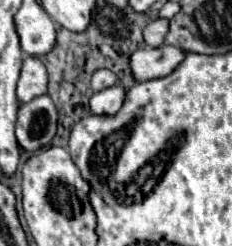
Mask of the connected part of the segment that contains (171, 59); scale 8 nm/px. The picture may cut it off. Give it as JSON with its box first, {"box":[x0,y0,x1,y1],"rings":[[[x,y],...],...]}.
{"box":[129,47,183,83],"rings":[[[157,47],[157,49],[137,49],[129,57],[131,75],[137,83],[167,77],[183,61],[183,53],[175,47]]]}

